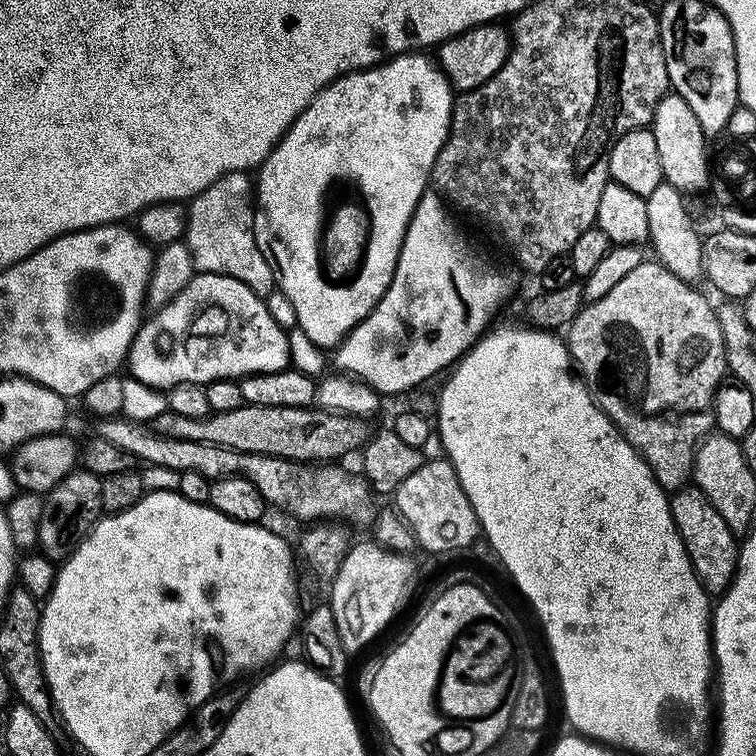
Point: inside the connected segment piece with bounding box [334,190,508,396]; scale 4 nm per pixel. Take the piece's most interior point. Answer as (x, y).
(443, 295)

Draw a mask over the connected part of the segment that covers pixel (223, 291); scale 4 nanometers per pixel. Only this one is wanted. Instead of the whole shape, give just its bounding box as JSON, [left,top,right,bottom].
[126,272,289,390]

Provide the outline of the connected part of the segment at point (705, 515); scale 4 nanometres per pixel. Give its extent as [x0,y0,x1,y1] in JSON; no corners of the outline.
[671,486,740,594]

